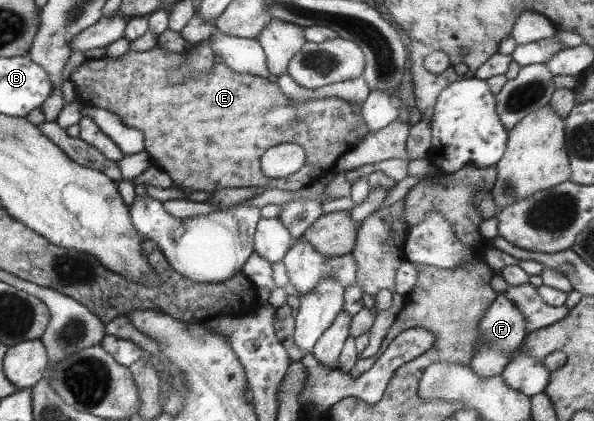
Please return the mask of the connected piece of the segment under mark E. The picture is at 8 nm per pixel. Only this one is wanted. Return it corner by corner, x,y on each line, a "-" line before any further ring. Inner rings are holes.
157,46
152,47
145,51
135,51
128,49
123,55
119,57
103,57
102,59
85,59
75,70
72,70
68,76
68,82
73,84
75,88
76,98
81,102
87,102
89,105
100,108
102,110
107,110
117,115
121,122
127,126
127,128
134,128
141,132
144,136
143,151
150,156
153,166
157,167
159,170
163,171
173,183
175,187
180,187
183,193
189,192
199,192
205,191
213,193
217,190
223,188
247,188
251,186
259,186
265,189
277,188
289,192
296,192
297,190
309,186
310,183
318,182
319,179
334,168
336,160
347,151
351,150
362,138
365,133
368,132
365,123
361,120
360,115
360,104
354,102
351,104
346,100
341,100
340,98
317,98
315,100
302,100
301,102
295,102
294,100
288,100
286,96
281,94
279,87
276,83
271,83
268,79
253,76
249,73
238,73
231,70
225,63
224,60
215,54
211,54
211,59
209,60
212,65
202,73
187,72
187,75
179,83
170,83
168,80
168,74
172,68
180,66
183,63
189,63
189,54
187,51
181,53
169,52
168,50
163,50
-
275,144
293,144
298,145
302,151
302,163
297,172
290,174
289,177
283,178
267,178
263,176
263,173
259,168
259,158
263,154
263,150
267,150
269,146
275,146

